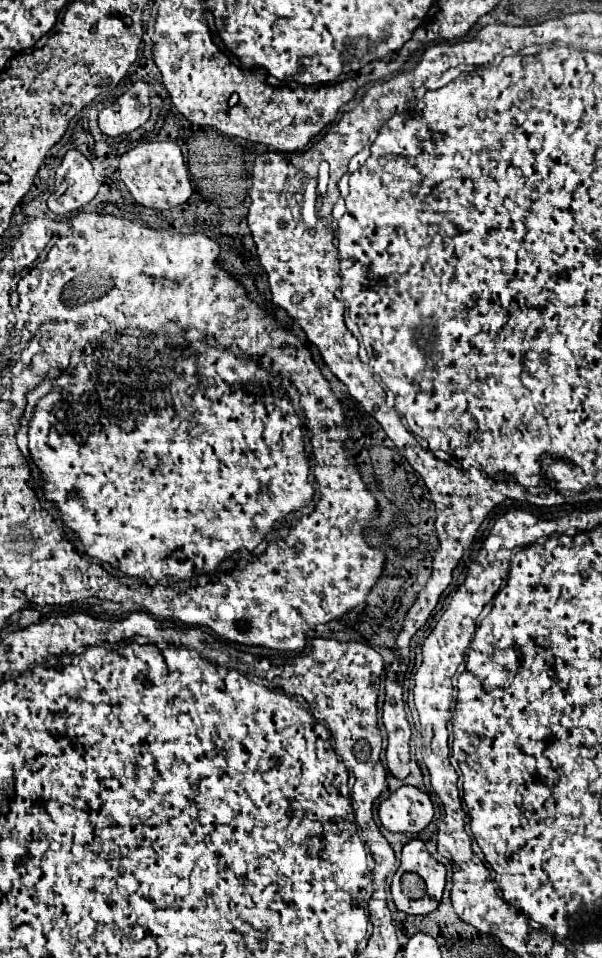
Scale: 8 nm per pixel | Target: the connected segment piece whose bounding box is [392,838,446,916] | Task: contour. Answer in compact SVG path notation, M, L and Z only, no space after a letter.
M414 838L410 842L406 842L406 846L402 848L402 864L398 868L398 872L416 872L420 874L426 884L428 884L428 892L424 898L420 900L410 900L402 894L400 890L400 884L398 882L392 882L392 898L394 898L394 904L398 910L406 912L406 914L430 914L432 910L438 908L440 904L440 898L442 898L442 890L444 890L444 884L446 884L446 868L444 864L436 862L430 852L426 850L424 842L420 838Z

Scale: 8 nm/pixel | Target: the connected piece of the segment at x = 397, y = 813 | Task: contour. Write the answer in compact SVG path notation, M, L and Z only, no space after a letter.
M402 786L378 808L380 822L390 832L418 834L434 816L430 796L414 786Z

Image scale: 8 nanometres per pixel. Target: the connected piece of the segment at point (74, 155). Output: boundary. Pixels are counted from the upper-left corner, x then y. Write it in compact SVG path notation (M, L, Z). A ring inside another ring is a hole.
M68 150L66 156L62 158L62 164L56 170L56 192L50 196L48 208L54 214L64 216L64 214L76 212L82 206L86 206L96 194L98 194L98 180L94 178L94 170L92 170L90 160L78 150Z

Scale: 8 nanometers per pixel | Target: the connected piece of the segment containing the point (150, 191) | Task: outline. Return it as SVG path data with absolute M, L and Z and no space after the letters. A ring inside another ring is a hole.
M140 142L120 158L120 180L142 206L168 210L184 204L192 194L188 164L176 142Z

